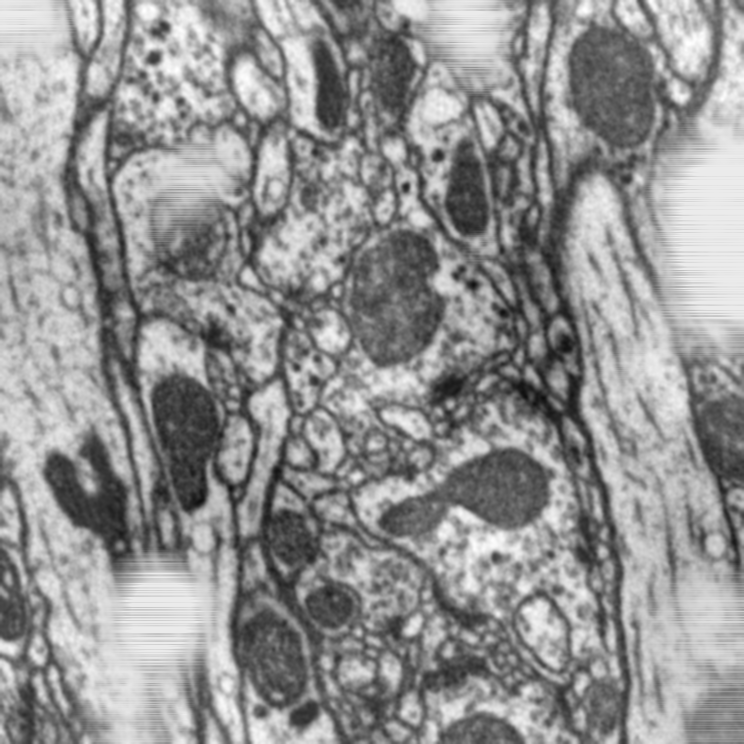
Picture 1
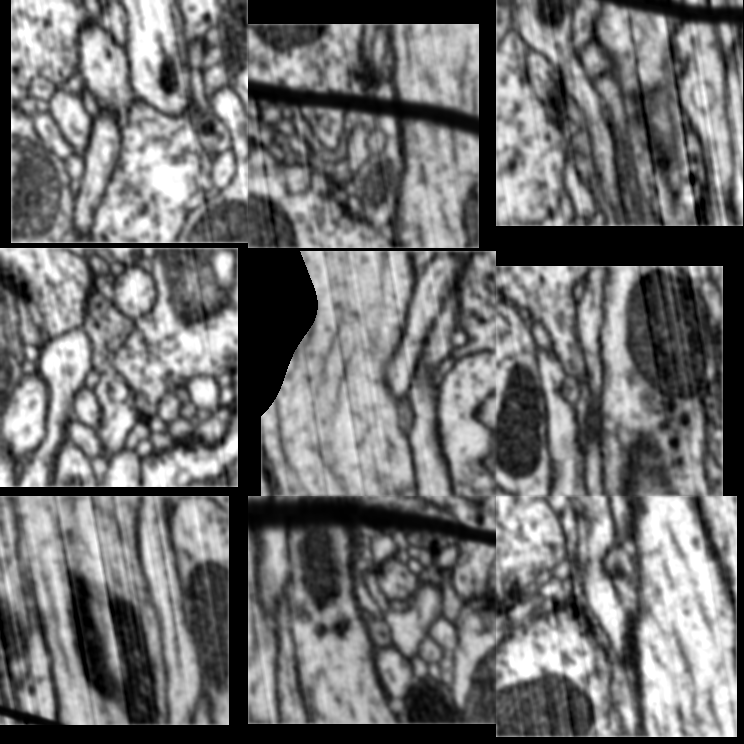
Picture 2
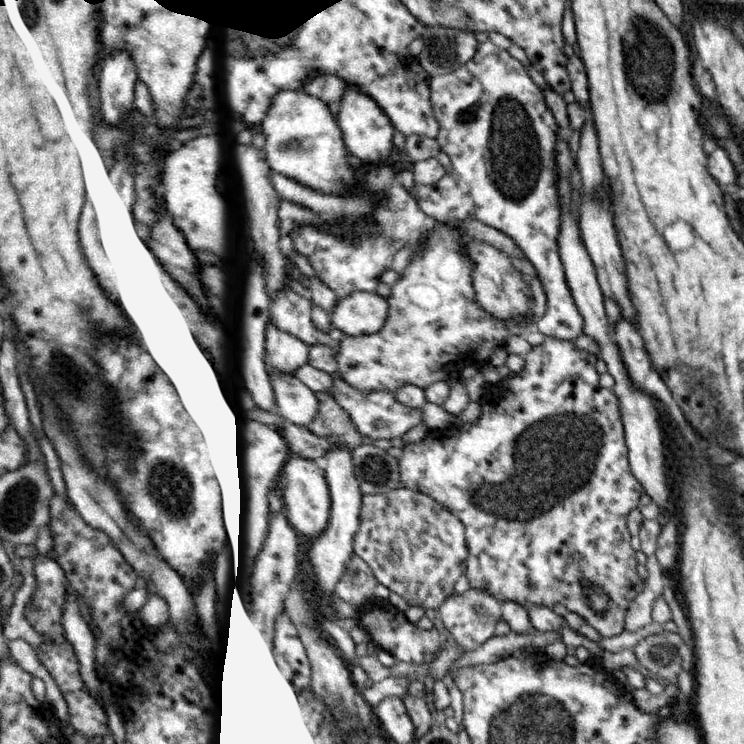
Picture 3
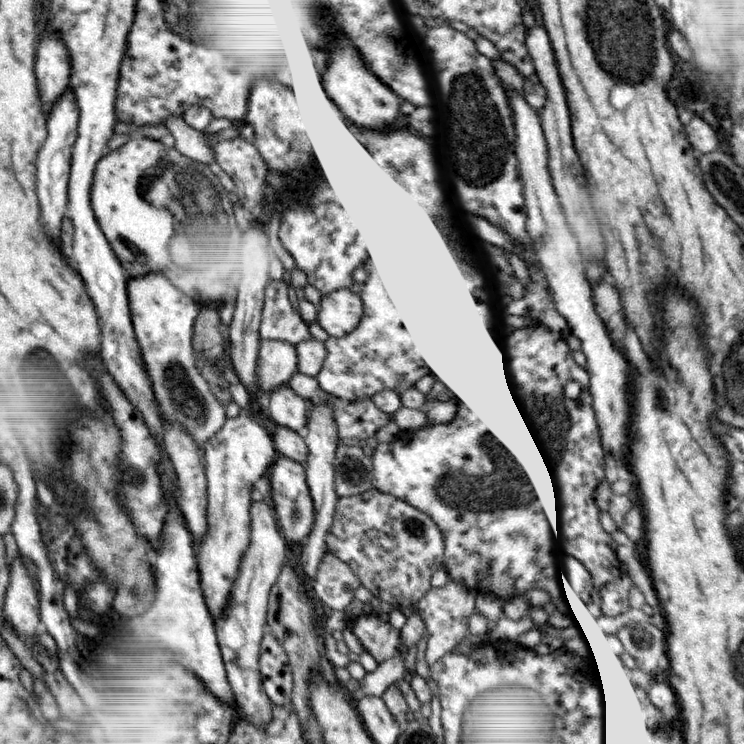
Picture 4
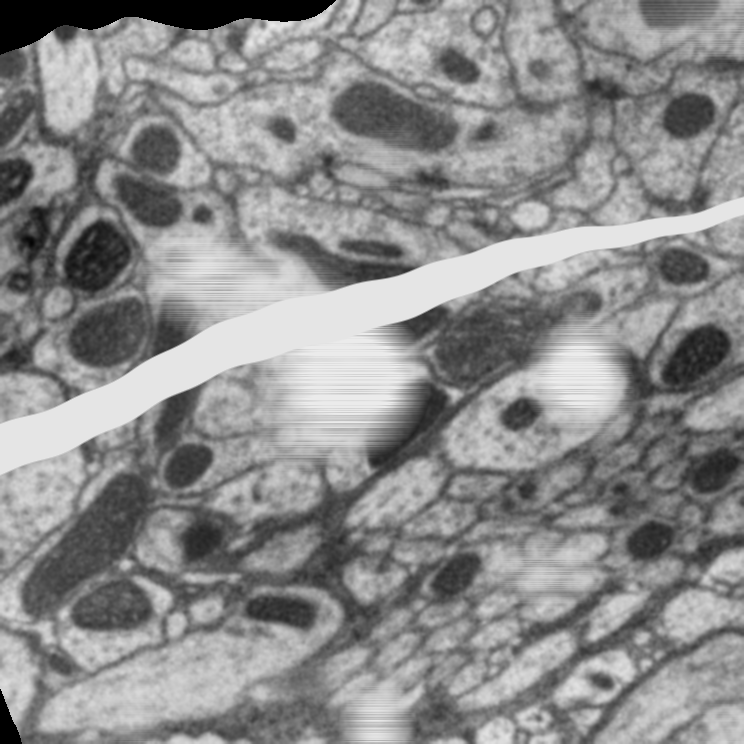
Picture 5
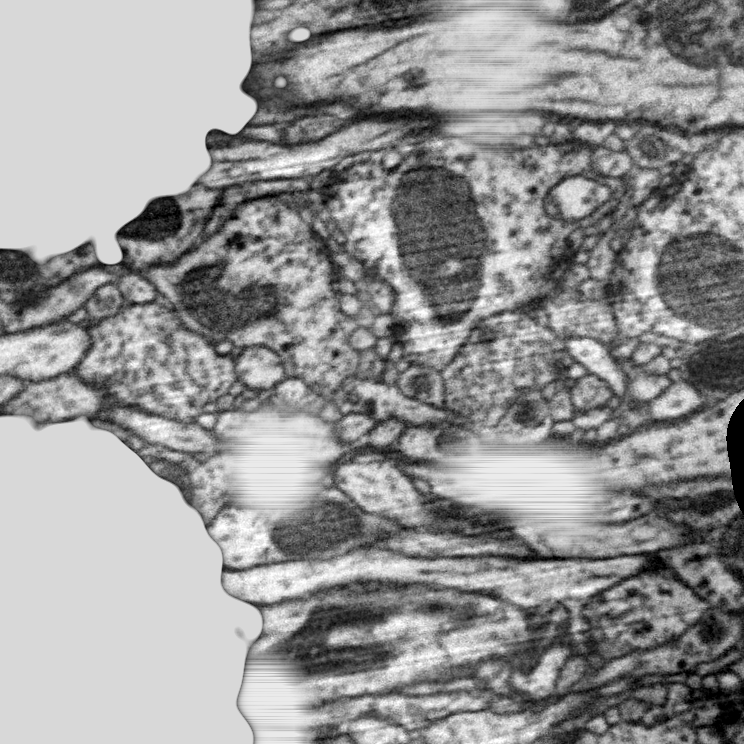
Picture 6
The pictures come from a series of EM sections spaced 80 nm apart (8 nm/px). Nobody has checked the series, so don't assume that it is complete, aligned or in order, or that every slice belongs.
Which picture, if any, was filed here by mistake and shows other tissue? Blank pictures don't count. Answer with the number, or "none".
5

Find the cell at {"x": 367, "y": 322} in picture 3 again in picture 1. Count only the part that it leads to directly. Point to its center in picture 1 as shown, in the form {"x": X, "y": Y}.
{"x": 330, "y": 331}

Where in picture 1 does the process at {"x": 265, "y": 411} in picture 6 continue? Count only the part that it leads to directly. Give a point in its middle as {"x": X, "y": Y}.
{"x": 180, "y": 247}

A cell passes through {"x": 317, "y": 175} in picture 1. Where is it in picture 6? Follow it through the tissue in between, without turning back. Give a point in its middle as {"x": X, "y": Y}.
{"x": 142, "y": 355}

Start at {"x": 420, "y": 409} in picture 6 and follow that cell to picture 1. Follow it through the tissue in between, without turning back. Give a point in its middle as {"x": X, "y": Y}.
{"x": 321, "y": 431}

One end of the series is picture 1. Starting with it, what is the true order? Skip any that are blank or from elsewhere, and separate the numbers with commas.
1, 2, 6, 4, 3

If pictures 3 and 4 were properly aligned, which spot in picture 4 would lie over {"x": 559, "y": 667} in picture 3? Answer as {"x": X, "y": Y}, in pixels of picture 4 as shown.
{"x": 537, "y": 660}

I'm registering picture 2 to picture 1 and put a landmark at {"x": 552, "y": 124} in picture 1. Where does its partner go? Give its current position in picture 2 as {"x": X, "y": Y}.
{"x": 603, "y": 368}

